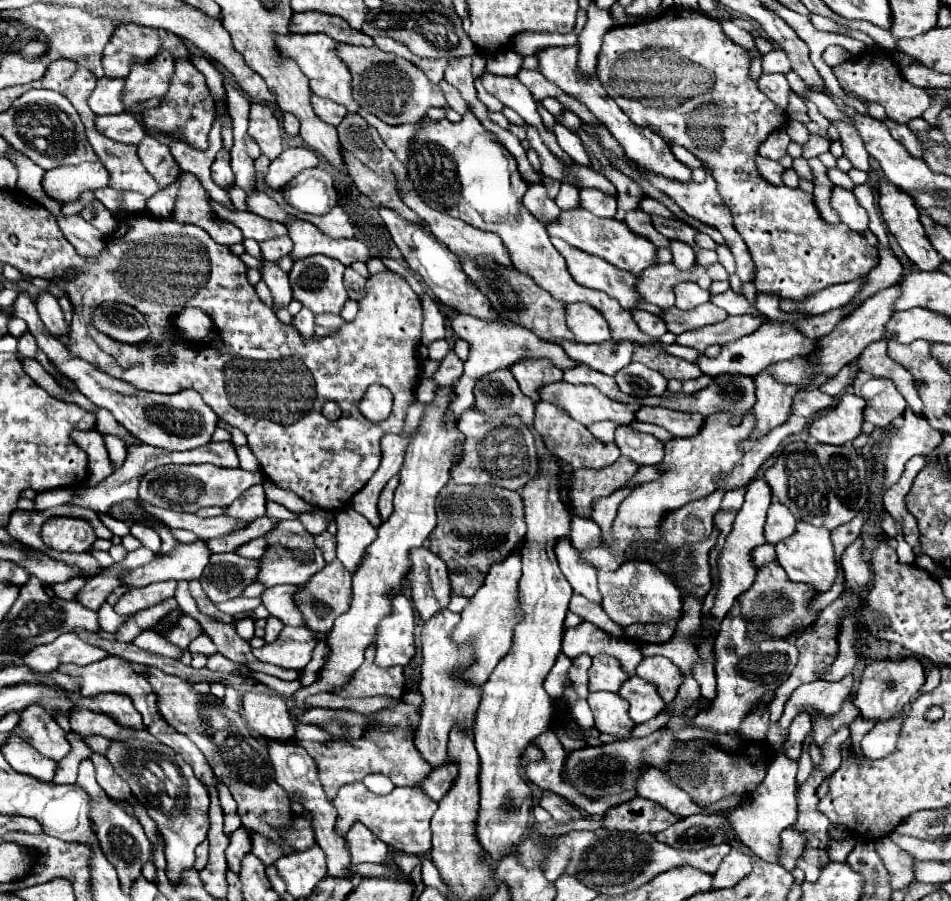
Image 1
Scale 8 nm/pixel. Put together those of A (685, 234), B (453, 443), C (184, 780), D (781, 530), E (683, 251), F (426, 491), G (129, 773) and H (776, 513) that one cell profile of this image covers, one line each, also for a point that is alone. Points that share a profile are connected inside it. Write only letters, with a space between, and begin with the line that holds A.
A
B F
C G
D H
E

